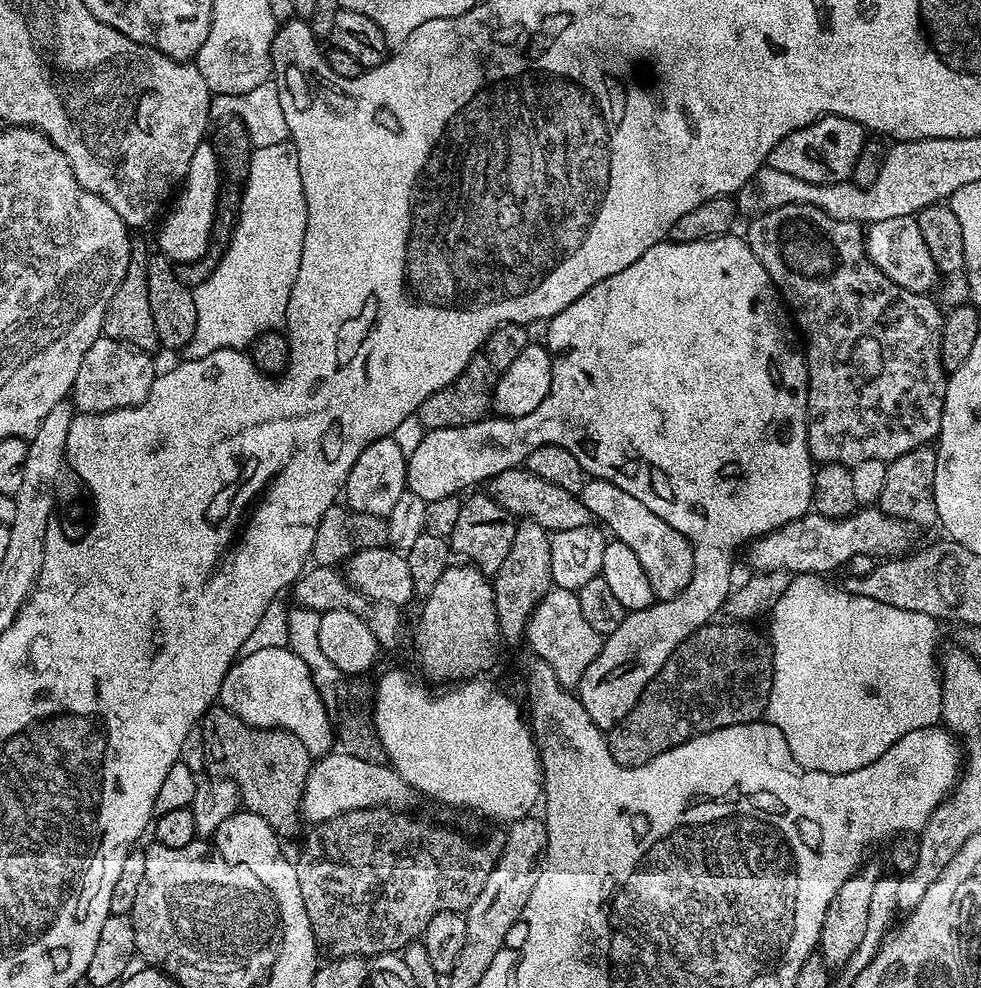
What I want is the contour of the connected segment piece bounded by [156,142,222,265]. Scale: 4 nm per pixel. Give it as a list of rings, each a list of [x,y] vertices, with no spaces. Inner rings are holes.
[[[201,142],[198,150],[194,150],[194,158],[190,158],[190,166],[184,175],[182,187],[171,201],[172,209],[170,204],[167,209],[168,217],[165,218],[164,225],[156,236],[156,244],[160,247],[157,248],[159,255],[171,260],[173,265],[178,265],[189,264],[206,254],[208,242],[212,239],[212,223],[216,217],[221,183],[222,173],[216,151],[213,150],[211,143]]]

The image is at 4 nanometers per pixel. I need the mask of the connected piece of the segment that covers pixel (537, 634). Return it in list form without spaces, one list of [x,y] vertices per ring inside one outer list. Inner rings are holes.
[[[553,587],[552,591],[544,595],[542,602],[528,620],[526,642],[536,651],[535,655],[545,660],[550,670],[554,670],[554,678],[558,678],[560,685],[572,690],[579,685],[590,662],[598,658],[602,638],[596,633],[594,626],[586,622],[579,595],[565,588]]]

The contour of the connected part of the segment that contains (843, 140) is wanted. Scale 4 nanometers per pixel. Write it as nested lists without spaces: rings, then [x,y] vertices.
[[[822,116],[805,128],[786,134],[770,150],[767,167],[783,170],[786,174],[794,174],[794,178],[802,178],[802,182],[811,184],[842,184],[856,168],[856,159],[864,152],[863,124],[841,116]]]

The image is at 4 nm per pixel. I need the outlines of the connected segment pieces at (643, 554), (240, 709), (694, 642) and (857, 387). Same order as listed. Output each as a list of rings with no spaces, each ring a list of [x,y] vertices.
[[[589,479],[578,495],[589,517],[596,519],[597,516],[601,520],[597,521],[615,539],[634,550],[638,562],[642,562],[642,570],[646,570],[646,578],[650,578],[652,595],[656,600],[669,600],[686,590],[694,574],[694,554],[692,544],[678,530],[674,530],[674,526],[662,522],[654,510],[642,506],[638,498],[630,498],[626,490],[605,480]]]
[[[287,646],[256,648],[250,652],[241,655],[226,674],[220,687],[219,703],[254,728],[281,728],[283,732],[289,732],[302,742],[302,746],[306,746],[313,758],[328,755],[334,748],[334,724],[332,720],[328,721],[328,712],[320,701],[321,689],[313,684],[312,671],[306,662],[302,662],[302,658],[298,658],[298,654],[294,654]]]
[[[713,622],[699,628],[658,670],[658,674],[648,683],[646,690],[634,702],[634,710],[626,714],[612,728],[607,729],[608,749],[618,762],[627,768],[637,768],[674,746],[685,744],[695,736],[701,736],[726,726],[742,726],[757,723],[768,711],[768,699],[772,689],[772,646],[767,635],[755,632],[744,622]]]
[[[791,204],[790,206],[778,206],[774,210],[753,216],[747,221],[747,224],[746,239],[750,250],[754,250],[758,262],[762,262],[762,266],[766,266],[766,274],[770,274],[770,278],[776,283],[776,288],[780,291],[785,305],[794,317],[795,327],[798,329],[799,335],[802,337],[803,347],[806,349],[806,363],[808,365],[808,453],[812,455],[813,461],[820,466],[823,464],[842,464],[845,468],[851,469],[862,462],[870,462],[871,460],[891,462],[910,450],[931,445],[940,435],[946,386],[948,385],[948,376],[944,371],[940,357],[940,335],[944,332],[945,318],[941,305],[931,295],[923,292],[911,292],[894,282],[890,282],[890,278],[886,278],[886,274],[882,274],[882,270],[875,268],[866,251],[865,229],[857,221],[839,220],[830,214],[826,214],[822,209],[809,204]]]

